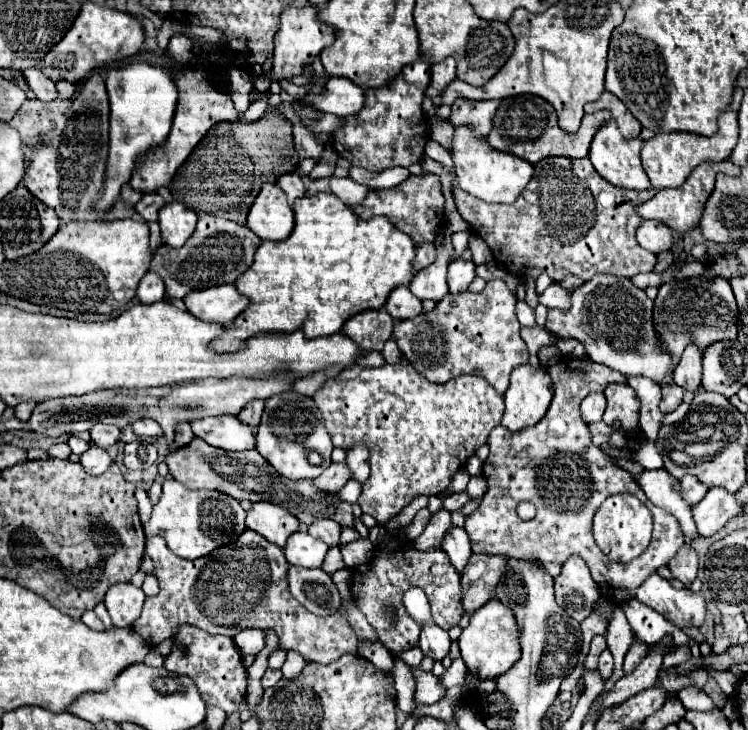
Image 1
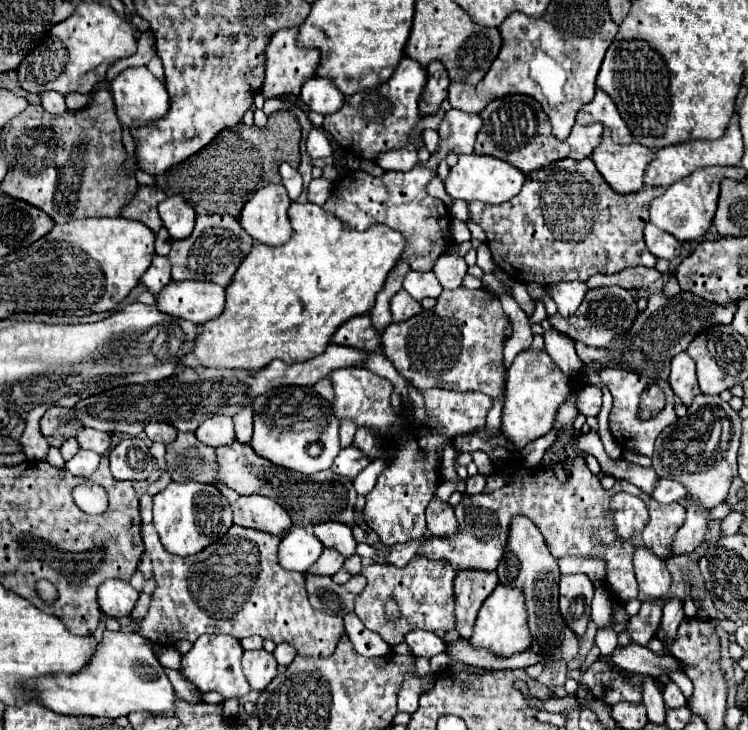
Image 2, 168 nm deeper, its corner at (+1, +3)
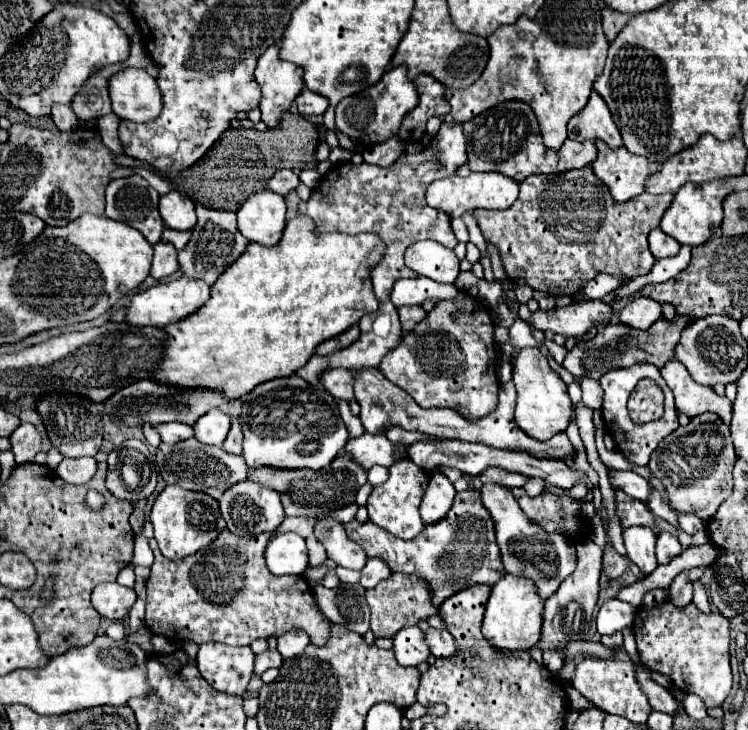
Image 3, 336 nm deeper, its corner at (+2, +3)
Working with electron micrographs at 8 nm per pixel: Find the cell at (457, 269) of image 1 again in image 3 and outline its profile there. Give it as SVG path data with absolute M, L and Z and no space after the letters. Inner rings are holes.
M416 241L406 251L406 265L438 283L454 283L460 273L460 259L452 249L442 247L436 241Z

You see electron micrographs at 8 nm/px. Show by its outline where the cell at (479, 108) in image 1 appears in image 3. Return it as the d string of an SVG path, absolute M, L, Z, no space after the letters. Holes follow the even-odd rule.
M444 121L436 137L432 139L432 145L419 154L404 154L402 163L398 157L398 161L394 161L390 167L378 167L368 163L362 165L340 163L332 167L330 173L326 173L320 179L320 187L314 189L312 197L298 205L298 213L312 217L318 233L336 231L346 235L358 235L358 233L380 235L386 241L386 255L372 269L372 283L374 283L376 299L388 301L396 279L418 276L404 265L404 251L412 243L420 239L432 239L448 249L456 247L458 241L452 233L450 221L446 221L448 219L446 213L427 205L425 193L426 187L434 179L452 175L466 161L468 155L466 155L466 137L462 125Z

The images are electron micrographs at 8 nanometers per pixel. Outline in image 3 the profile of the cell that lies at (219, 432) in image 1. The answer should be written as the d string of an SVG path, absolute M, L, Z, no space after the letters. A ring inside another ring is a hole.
M208 411L194 425L194 437L204 445L220 447L230 431L230 417L222 411Z

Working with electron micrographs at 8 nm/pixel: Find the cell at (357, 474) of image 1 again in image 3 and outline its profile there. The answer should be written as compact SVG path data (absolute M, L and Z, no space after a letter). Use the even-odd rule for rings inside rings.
M370 367L364 371L356 371L354 379L356 379L356 383L354 383L356 399L362 407L360 419L362 419L366 433L380 435L380 433L386 433L390 427L398 425L406 431L422 431L422 433L436 435L440 439L460 439L460 441L468 441L468 443L484 443L488 447L498 447L498 449L526 451L536 459L566 459L566 457L576 455L576 447L570 443L566 433L558 433L548 441L536 441L536 439L524 435L524 431L520 431L516 427L516 423L512 419L514 401L516 401L516 389L514 389L512 381L504 383L500 387L500 403L492 413L488 413L486 417L482 417L478 421L468 421L452 409L422 409L404 389L400 389L392 381L384 379L384 375L380 375L378 369Z

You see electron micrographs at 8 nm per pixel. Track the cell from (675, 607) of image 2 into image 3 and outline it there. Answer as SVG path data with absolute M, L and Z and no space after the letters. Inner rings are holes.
M686 571L676 575L672 585L668 587L668 593L670 593L670 601L676 607L686 607L692 601L692 583L688 581L688 573Z

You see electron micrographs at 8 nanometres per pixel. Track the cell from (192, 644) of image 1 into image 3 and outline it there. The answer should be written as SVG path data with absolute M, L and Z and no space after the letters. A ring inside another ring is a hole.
M204 643L196 655L200 675L220 693L244 695L252 677L254 653L250 647Z

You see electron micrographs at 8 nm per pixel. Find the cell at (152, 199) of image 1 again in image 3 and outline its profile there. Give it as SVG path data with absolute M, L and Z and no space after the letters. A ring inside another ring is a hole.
M130 175L130 177L114 179L106 187L106 217L122 221L122 223L138 229L148 239L148 243L156 245L164 231L164 221L158 213L158 201L160 201L158 191L152 189L144 177Z

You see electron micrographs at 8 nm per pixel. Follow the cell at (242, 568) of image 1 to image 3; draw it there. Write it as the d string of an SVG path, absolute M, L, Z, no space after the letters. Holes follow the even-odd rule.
M286 517L276 531L250 535L250 537L238 537L230 533L228 529L224 529L218 535L218 539L228 541L228 555L224 551L216 551L214 547L206 547L180 561L164 559L164 555L158 549L156 539L150 539L150 547L156 559L152 563L152 573L146 581L146 619L144 619L146 627L154 635L162 635L174 641L178 639L194 641L198 645L206 641L222 641L228 645L250 645L254 639L280 637L290 629L302 629L308 633L312 645L324 647L330 637L330 621L316 607L310 585L300 575L284 575L284 577L272 575L264 559L264 551L272 535L296 531L298 535L306 538L313 534L314 523L316 523L314 519L306 519L306 517Z

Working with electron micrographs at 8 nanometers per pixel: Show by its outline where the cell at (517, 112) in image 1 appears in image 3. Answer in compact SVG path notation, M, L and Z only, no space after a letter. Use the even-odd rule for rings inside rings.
M504 101L474 119L464 123L464 135L468 139L468 167L472 171L500 171L518 183L524 181L528 175L534 173L560 173L568 169L580 169L590 165L598 151L592 141L572 141L566 139L566 143L552 151L542 143L538 119L532 111L532 107L524 101Z

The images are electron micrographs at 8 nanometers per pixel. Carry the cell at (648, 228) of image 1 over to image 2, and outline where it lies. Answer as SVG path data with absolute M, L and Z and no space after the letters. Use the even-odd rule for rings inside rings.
M647 223L645 227L645 243L647 243L647 249L659 259L671 261L681 253L681 243L667 231L657 229L653 223Z

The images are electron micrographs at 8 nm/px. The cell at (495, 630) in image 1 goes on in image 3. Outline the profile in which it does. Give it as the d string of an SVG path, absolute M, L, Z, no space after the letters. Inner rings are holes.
M504 575L492 587L490 599L486 603L482 635L496 649L526 651L540 641L542 609L544 609L544 603L540 603L540 599L536 595L536 587L532 587L530 579L516 579L514 575Z

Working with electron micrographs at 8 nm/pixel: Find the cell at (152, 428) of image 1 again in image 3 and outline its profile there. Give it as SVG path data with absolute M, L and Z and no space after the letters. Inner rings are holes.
M162 423L162 425L154 427L154 429L160 433L162 441L168 443L168 445L176 445L178 441L184 441L184 439L194 435L192 427L188 427L184 423Z

